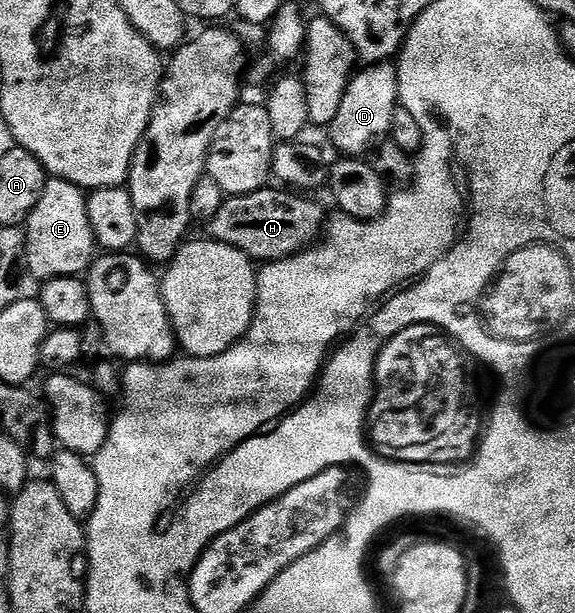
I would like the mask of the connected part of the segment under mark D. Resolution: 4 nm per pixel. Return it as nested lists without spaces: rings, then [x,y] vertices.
[[[392,62],[362,66],[349,80],[343,93],[343,102],[339,105],[339,113],[335,113],[335,121],[327,128],[330,141],[345,157],[361,157],[372,152],[374,146],[389,135],[391,117],[395,115],[400,98],[399,77]]]

